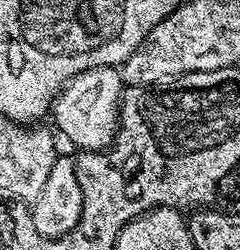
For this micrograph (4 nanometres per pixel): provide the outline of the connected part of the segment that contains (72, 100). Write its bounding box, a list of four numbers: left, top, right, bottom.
[51,67,126,152]

